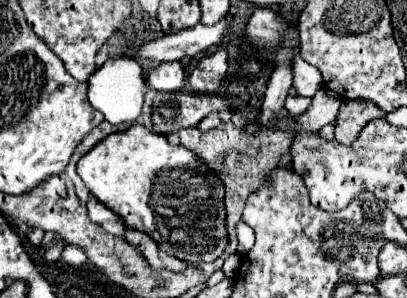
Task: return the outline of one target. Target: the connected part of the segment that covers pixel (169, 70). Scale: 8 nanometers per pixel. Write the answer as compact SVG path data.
M178 60L176 62L160 62L158 66L150 68L148 84L150 84L150 88L162 90L162 92L180 90L184 86L184 68L182 68L182 64Z

